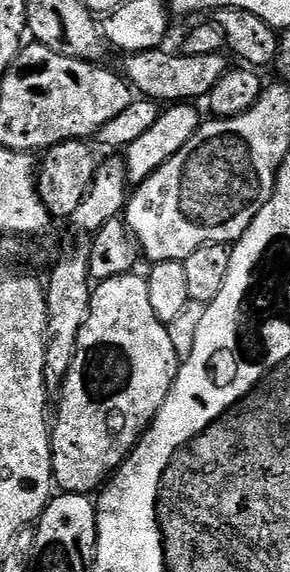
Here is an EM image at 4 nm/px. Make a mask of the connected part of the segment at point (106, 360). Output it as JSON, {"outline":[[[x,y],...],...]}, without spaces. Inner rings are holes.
{"outline":[[[133,272],[131,274],[118,274],[118,275],[111,277],[111,278],[103,279],[103,281],[101,281],[99,283],[99,285],[97,285],[95,287],[95,289],[93,289],[93,291],[92,291],[92,307],[90,308],[90,316],[86,320],[86,324],[84,325],[84,327],[82,327],[82,329],[80,329],[80,336],[78,338],[78,348],[76,349],[76,355],[74,356],[74,360],[72,361],[72,367],[71,367],[71,369],[68,370],[68,373],[66,375],[66,379],[63,381],[63,384],[62,384],[62,385],[64,385],[64,396],[60,400],[60,402],[61,402],[61,404],[60,404],[60,419],[58,419],[57,422],[55,419],[54,429],[52,430],[52,448],[53,448],[52,473],[54,475],[55,485],[57,487],[59,487],[59,489],[61,491],[63,491],[63,493],[65,493],[65,494],[91,495],[93,492],[99,491],[101,489],[101,487],[103,487],[105,485],[105,483],[107,483],[108,479],[111,478],[112,475],[115,474],[117,470],[119,470],[120,466],[125,462],[125,460],[128,459],[128,455],[131,454],[132,450],[139,444],[140,437],[147,432],[149,426],[151,426],[151,424],[152,424],[152,421],[154,421],[154,419],[156,419],[156,417],[158,416],[158,414],[160,412],[160,409],[162,409],[162,407],[164,407],[164,401],[168,399],[168,393],[170,393],[170,391],[172,391],[172,385],[174,385],[174,383],[176,383],[176,373],[181,368],[182,359],[181,359],[180,355],[176,353],[176,349],[174,348],[174,340],[170,340],[170,332],[168,331],[168,326],[165,325],[165,323],[162,321],[162,319],[160,319],[160,317],[158,316],[158,312],[154,308],[154,304],[150,300],[150,288],[148,287],[148,278],[144,277],[144,276],[142,276],[142,278],[139,278],[138,275],[139,275],[139,273]]]}

